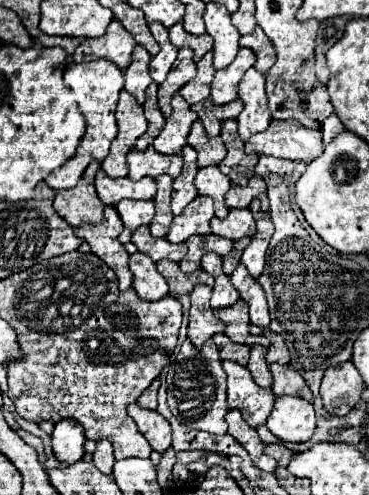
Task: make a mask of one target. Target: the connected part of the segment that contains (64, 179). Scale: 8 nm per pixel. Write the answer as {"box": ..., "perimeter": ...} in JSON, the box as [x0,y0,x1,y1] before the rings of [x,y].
{"box":[45,60,123,190],"perimeter":[[[93,60],[93,62],[81,62],[81,64],[69,64],[65,70],[65,84],[73,90],[77,104],[85,116],[87,122],[87,132],[81,140],[81,144],[77,146],[77,152],[73,158],[69,158],[59,170],[53,170],[45,182],[47,186],[51,186],[53,190],[69,190],[73,188],[81,174],[85,172],[85,168],[97,160],[101,162],[107,154],[109,154],[109,146],[117,136],[117,122],[115,122],[115,106],[117,106],[117,98],[119,92],[123,88],[123,74],[121,70],[107,62],[107,60]]]}

